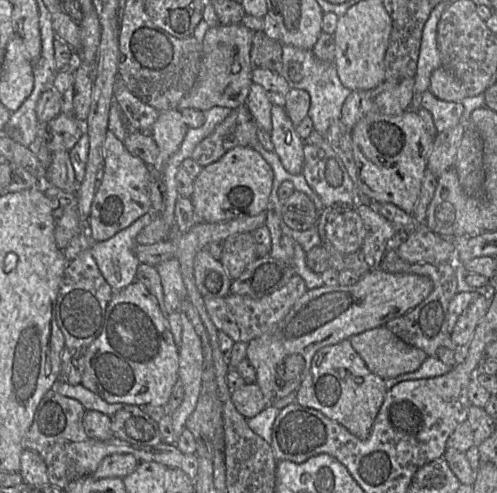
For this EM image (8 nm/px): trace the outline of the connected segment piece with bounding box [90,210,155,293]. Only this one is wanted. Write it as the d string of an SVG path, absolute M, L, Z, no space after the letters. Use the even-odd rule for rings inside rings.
M150 210L110 239L91 241L91 253L101 274L115 293L136 280L136 271L140 265L134 252L138 245L136 237L154 219L155 211Z

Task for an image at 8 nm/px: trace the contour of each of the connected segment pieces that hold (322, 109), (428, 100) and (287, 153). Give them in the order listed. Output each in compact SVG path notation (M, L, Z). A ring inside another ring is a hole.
M283 45L281 76L288 82L290 89L302 89L310 95L308 116L313 121L314 130L326 135L331 124L339 120L342 106L351 94L351 90L342 85L334 61L322 61L315 57L312 50L304 50L294 46ZM294 68L301 75L300 81L290 79L290 69Z
M426 91L422 93L421 107L431 113L438 133L462 122L464 107L461 102L443 101L436 98L430 91Z
M273 105L271 109L271 140L274 152L289 173L301 174L304 165L304 140L297 134L284 107Z

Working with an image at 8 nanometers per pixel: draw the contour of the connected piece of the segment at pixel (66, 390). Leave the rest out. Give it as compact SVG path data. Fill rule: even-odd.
M58 379L51 390L63 396L78 400L85 410L96 410L110 417L125 406L125 404L122 403L107 403L81 384L71 385L63 379Z

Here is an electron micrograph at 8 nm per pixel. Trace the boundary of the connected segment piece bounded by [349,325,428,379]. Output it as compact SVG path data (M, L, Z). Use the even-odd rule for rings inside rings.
M385 325L353 335L349 341L368 369L383 379L417 370L428 355L403 342Z

